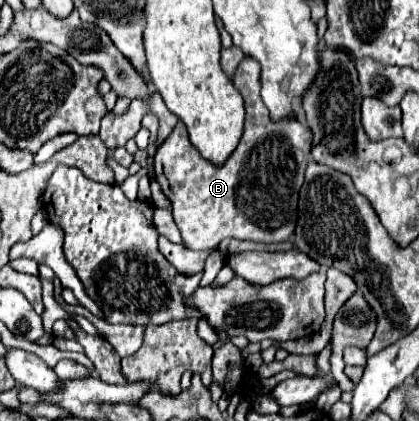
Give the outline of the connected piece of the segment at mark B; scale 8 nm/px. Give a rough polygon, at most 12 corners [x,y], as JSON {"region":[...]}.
{"region":[[238,65],[246,127],[224,167],[182,121],[156,181],[192,251],[294,235],[312,133],[270,121]]}

